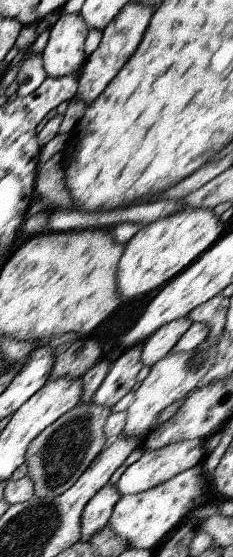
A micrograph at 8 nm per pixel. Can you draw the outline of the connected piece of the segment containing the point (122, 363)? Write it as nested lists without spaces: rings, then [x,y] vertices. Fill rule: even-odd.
[[[143,343],[126,348],[112,364],[108,375],[91,397],[98,405],[114,407],[138,381],[138,373],[144,366],[141,360]]]

